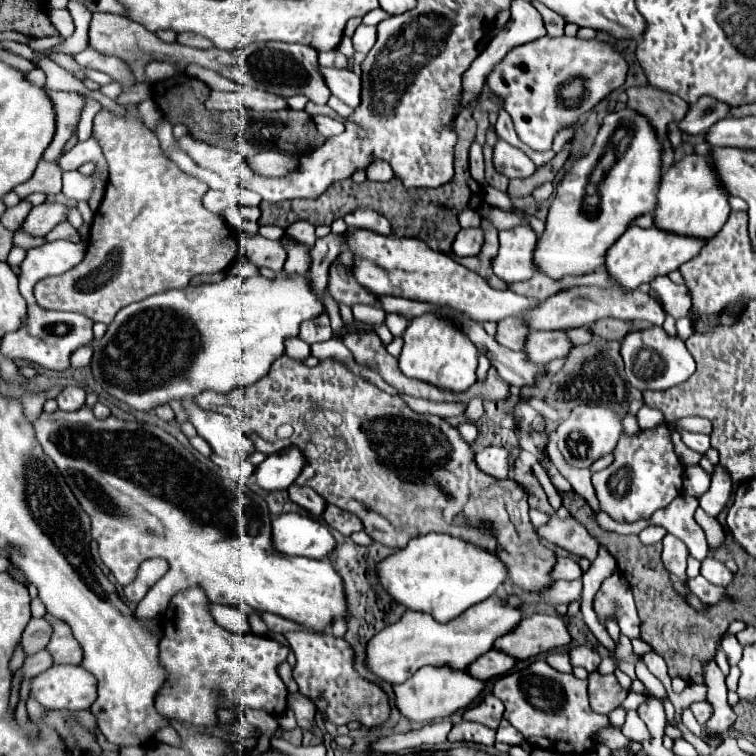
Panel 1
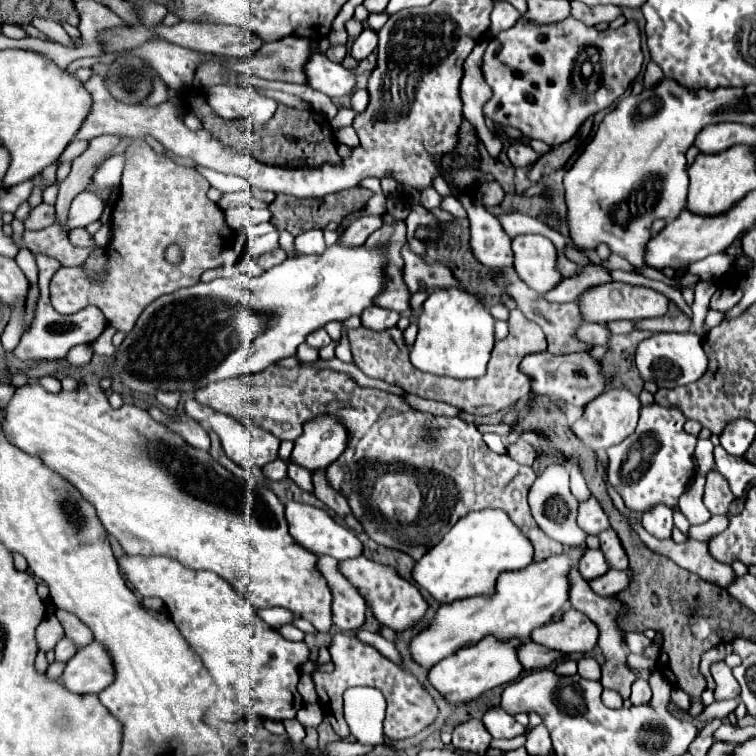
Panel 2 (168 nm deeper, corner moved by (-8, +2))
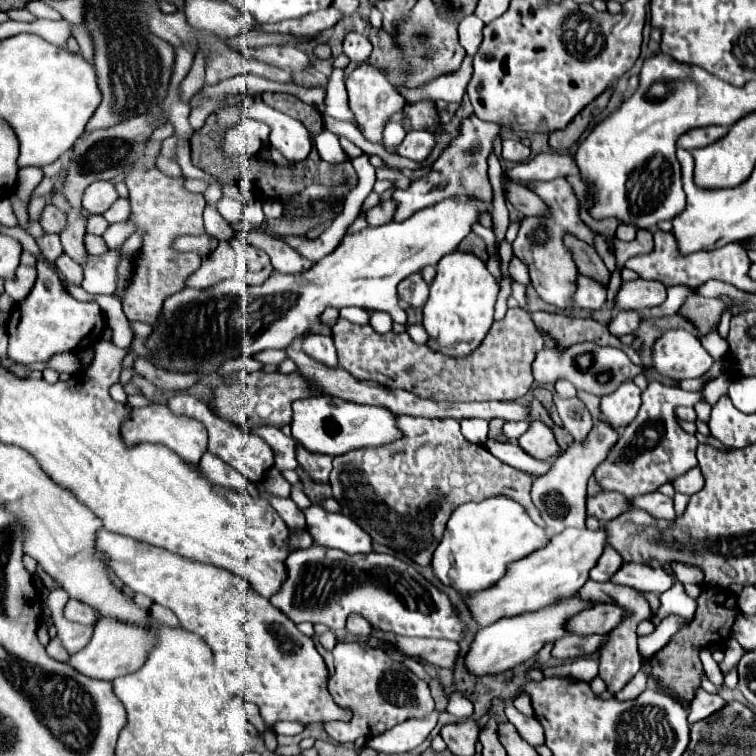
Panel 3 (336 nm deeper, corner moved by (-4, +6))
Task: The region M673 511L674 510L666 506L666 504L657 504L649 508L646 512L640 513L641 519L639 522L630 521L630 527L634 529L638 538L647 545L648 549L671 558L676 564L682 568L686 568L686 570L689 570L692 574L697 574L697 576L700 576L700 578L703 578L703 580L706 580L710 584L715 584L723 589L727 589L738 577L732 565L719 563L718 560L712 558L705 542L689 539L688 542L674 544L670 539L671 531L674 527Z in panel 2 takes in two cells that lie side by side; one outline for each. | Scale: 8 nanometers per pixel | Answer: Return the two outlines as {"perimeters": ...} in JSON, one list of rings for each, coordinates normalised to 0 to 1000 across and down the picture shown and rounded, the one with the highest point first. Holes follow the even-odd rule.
{"perimeters":[[[[869,667],[847,679],[849,698],[870,714],[886,713],[890,701],[890,673],[881,667]]],[[[833,689],[832,692],[857,726],[888,738],[894,746],[907,751],[915,759],[922,759],[939,772],[962,779],[975,766],[976,759],[968,747],[951,745],[942,738],[933,717],[911,713],[910,717],[892,720],[888,713],[868,713],[849,698],[847,690]]]]}

